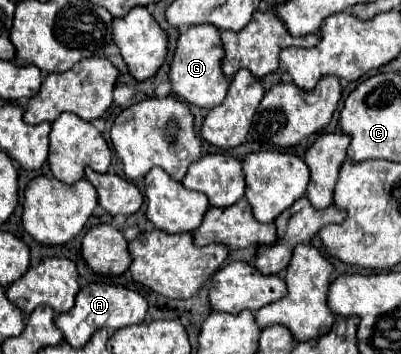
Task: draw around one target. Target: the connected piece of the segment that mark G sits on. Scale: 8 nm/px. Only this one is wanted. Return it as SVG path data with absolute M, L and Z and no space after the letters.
M206 23L206 25L192 25L182 29L178 47L174 53L174 61L170 67L170 81L174 95L190 105L212 109L220 105L228 93L228 77L222 71L222 59L224 59L224 47L220 39L220 29Z

